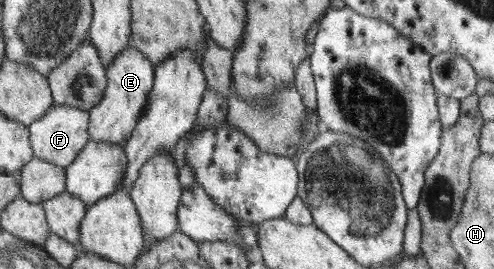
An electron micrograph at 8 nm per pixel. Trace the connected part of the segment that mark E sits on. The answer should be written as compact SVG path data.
M131 42L131 45L127 46L123 52L119 52L119 56L106 68L108 82L104 100L89 111L90 139L125 146L150 102L157 65L147 58L143 50L139 50Z

